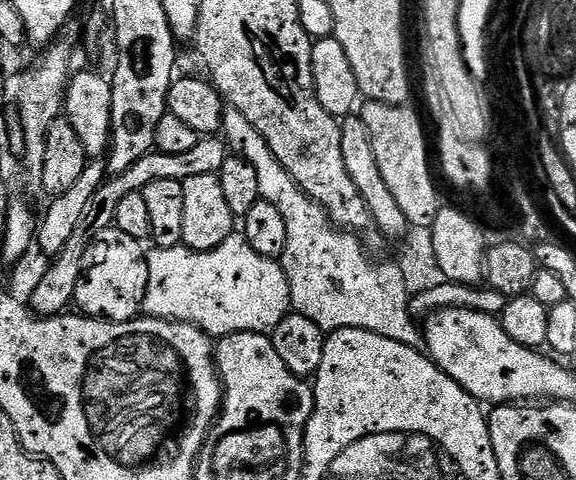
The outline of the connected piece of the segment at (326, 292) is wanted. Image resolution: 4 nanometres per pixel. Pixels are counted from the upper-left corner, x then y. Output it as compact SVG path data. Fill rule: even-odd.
M228 109L223 116L222 133L225 141L238 157L249 160L257 172L257 186L260 199L275 208L285 216L287 243L281 259L285 276L291 289L291 310L301 316L309 316L313 324L317 324L324 332L340 330L341 328L365 328L369 332L377 332L377 336L389 336L389 340L397 340L397 344L405 344L417 351L424 349L423 331L417 325L416 319L408 306L409 295L401 268L394 261L371 263L367 250L358 242L354 233L348 232L332 222L331 218L319 203L314 202L289 176L287 169L280 164L277 156L269 148L269 144L257 132L240 110Z

